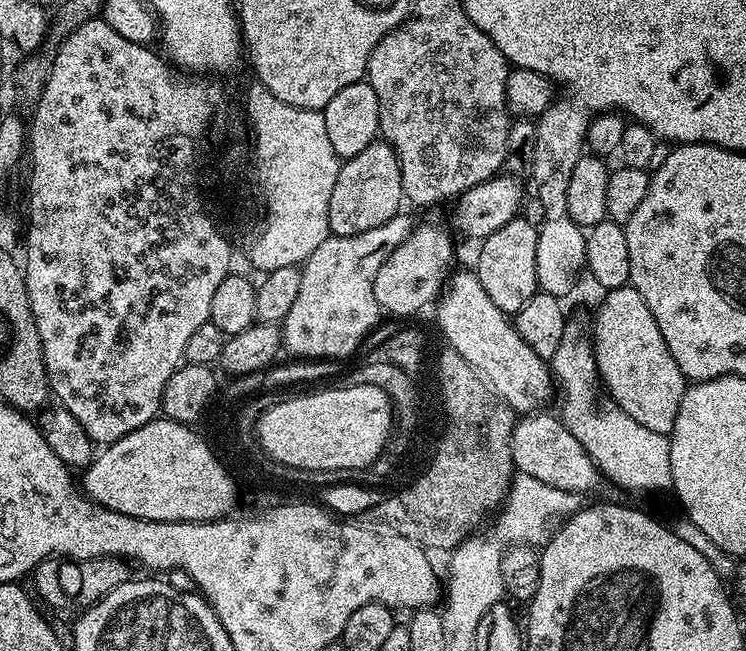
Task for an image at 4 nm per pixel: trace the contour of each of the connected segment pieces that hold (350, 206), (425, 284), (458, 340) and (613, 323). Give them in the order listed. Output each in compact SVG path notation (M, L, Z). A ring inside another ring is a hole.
M374 142L362 150L362 154L354 154L354 158L343 161L340 173L334 185L334 192L329 202L329 230L333 236L353 236L366 230L374 230L382 226L382 222L390 222L396 213L401 211L404 191L400 185L400 169L396 167L396 153L392 147L383 142Z
M417 223L411 234L386 258L386 262L382 262L372 289L376 303L385 313L408 316L428 303L431 305L441 295L448 271L453 267L452 240L448 237L449 229L445 228L439 228L436 224Z
M475 271L451 273L436 308L436 320L444 331L447 347L453 348L487 380L493 391L516 414L543 409L554 396L554 377L549 361L543 360L516 333L513 321L482 290Z
M631 286L610 288L603 293L604 301L596 312L596 325L590 330L592 353L596 359L596 374L602 388L605 388L616 407L621 408L634 422L642 422L650 430L658 430L658 434L668 436L674 426L674 418L678 418L678 406L682 406L686 381L682 370L678 370L678 362L670 354L666 346L666 338L662 338L662 330L658 330L658 322L654 322L654 314L650 314L650 306Z

